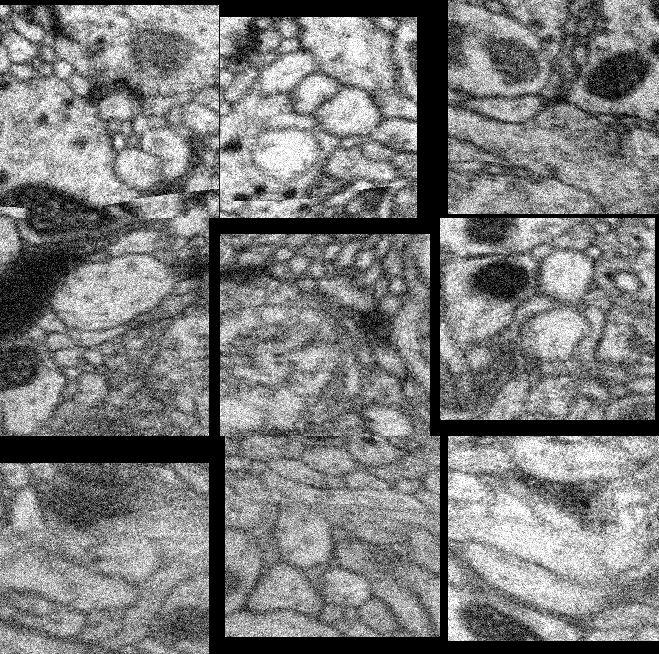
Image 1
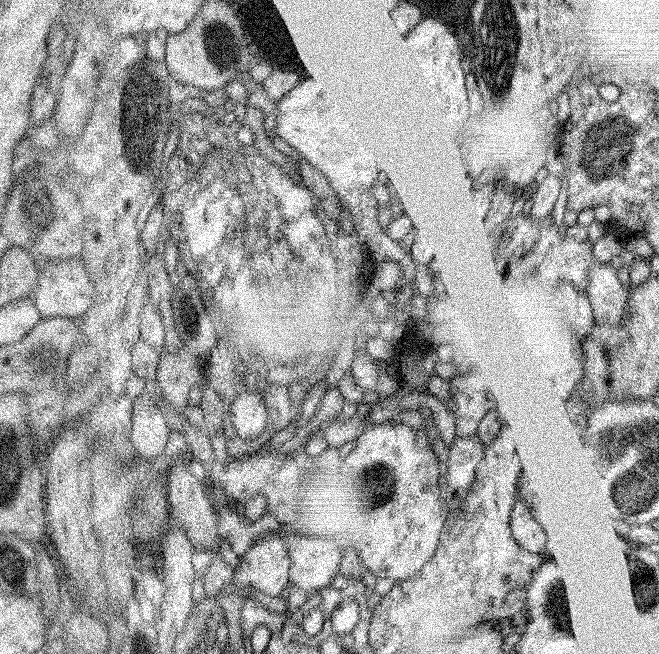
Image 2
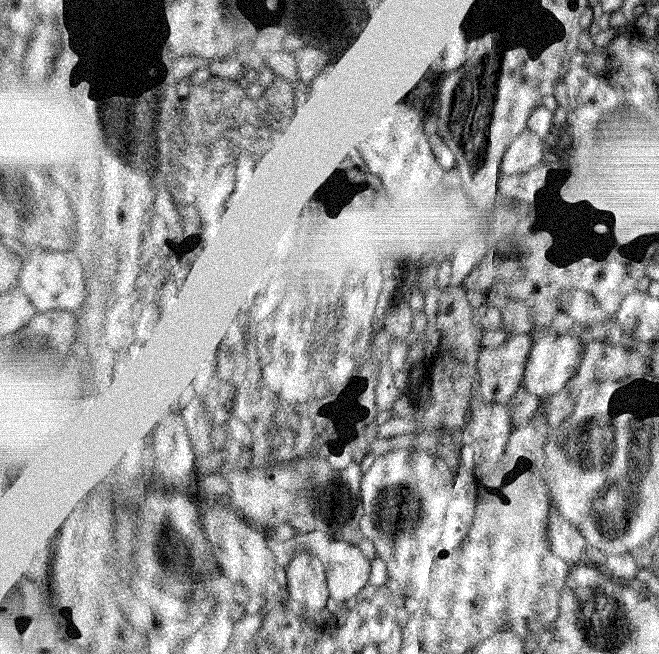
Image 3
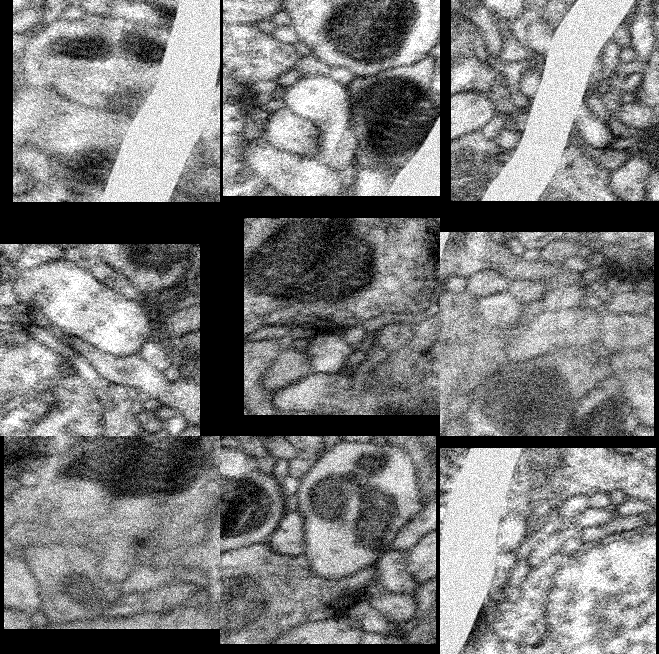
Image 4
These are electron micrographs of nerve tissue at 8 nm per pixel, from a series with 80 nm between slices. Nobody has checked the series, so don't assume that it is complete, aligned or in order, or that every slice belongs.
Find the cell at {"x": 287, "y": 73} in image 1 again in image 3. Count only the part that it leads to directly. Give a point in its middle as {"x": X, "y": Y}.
{"x": 644, "y": 315}

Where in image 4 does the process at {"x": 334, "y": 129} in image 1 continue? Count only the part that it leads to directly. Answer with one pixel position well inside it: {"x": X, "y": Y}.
{"x": 462, "y": 113}

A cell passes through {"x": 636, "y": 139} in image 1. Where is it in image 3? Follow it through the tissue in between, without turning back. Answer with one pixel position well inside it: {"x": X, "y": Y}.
{"x": 505, "y": 653}

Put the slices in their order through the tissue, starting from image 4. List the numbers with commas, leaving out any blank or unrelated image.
4, 3, 2, 1

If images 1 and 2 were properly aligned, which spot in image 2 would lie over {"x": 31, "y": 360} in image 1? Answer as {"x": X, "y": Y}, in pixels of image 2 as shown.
{"x": 234, "y": 66}

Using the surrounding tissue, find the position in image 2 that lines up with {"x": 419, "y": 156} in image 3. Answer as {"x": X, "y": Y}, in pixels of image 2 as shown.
{"x": 453, "y": 90}

